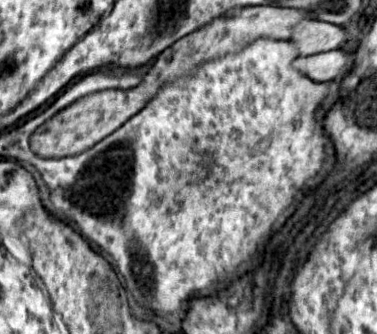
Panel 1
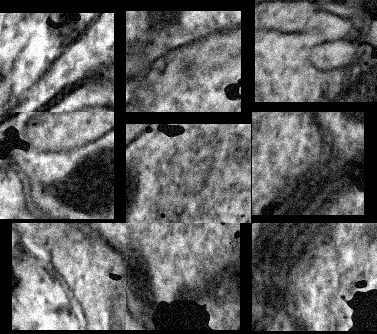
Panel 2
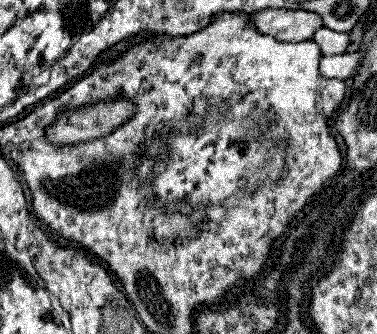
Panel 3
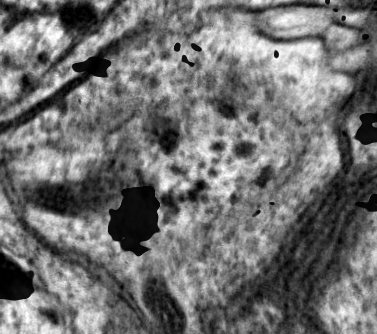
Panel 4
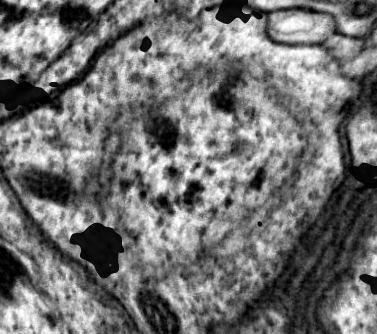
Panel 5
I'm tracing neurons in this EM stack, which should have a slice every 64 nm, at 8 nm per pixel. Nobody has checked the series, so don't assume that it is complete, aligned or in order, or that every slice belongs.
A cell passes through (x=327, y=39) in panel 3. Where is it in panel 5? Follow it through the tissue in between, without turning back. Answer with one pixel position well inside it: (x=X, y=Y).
(x=346, y=49)

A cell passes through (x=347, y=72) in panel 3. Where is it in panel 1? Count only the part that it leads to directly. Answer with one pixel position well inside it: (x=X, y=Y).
(x=326, y=67)

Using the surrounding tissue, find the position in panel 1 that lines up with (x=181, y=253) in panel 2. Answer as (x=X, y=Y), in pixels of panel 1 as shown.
(x=191, y=260)

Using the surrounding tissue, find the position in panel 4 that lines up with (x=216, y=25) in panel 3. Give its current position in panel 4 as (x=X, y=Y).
(x=213, y=26)

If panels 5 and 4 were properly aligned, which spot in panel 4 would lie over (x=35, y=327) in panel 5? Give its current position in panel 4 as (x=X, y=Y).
(x=35, y=324)

